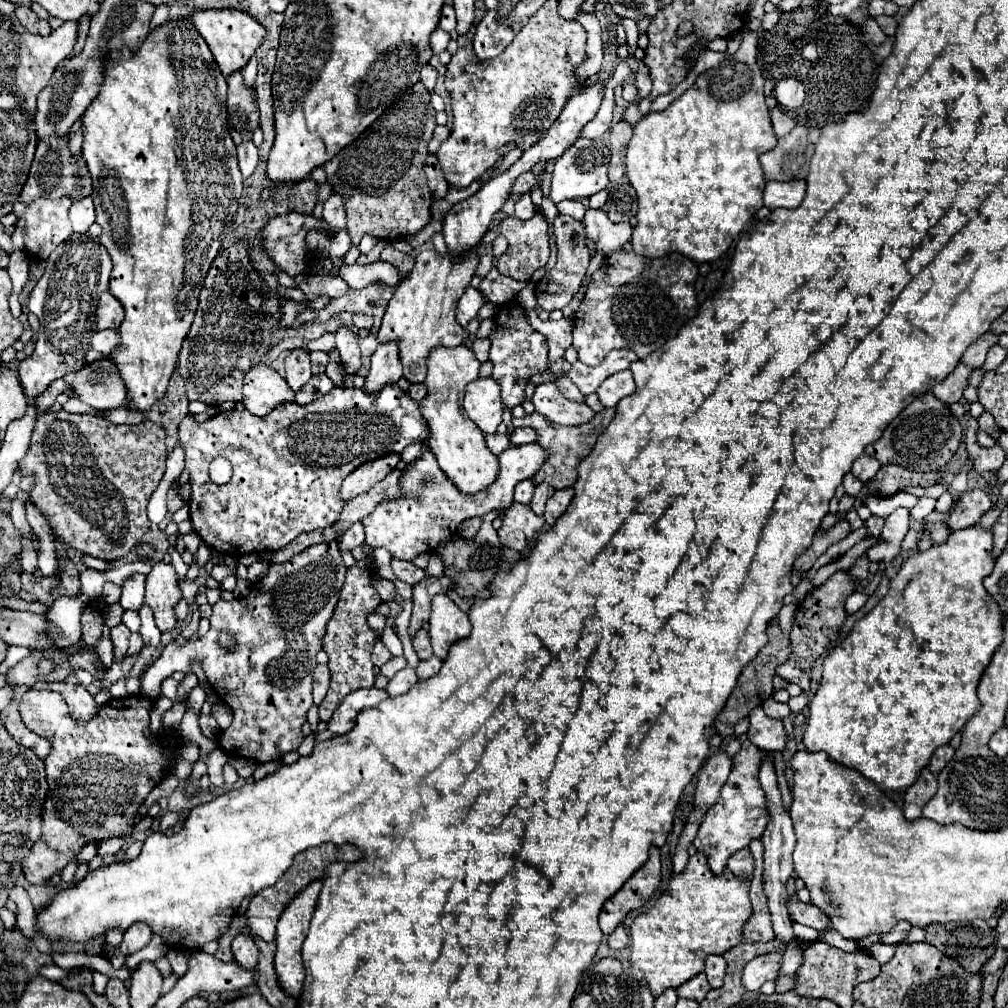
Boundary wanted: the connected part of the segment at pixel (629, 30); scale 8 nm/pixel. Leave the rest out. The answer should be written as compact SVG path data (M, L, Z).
M619 17L619 20L622 22L625 29L626 43L629 46L628 53L634 54L636 48L638 47L637 41L640 35L636 22L630 18L625 17Z

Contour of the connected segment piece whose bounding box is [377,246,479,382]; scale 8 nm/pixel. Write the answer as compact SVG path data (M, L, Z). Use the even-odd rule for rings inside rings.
M479 246L461 256L443 256L435 250L423 250L415 258L413 270L397 284L393 298L387 304L383 324L379 328L379 342L399 340L399 356L403 362L403 376L409 382L423 382L427 374L425 358L433 346L459 346L465 338L463 326L455 320L455 306L469 286L475 266L479 264Z

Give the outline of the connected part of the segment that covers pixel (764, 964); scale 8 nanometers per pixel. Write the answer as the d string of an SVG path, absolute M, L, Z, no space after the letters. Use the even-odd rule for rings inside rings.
M783 950L763 954L763 956L747 962L747 966L743 968L743 976L741 976L743 986L747 990L759 990L763 986L763 982L775 980L779 966L781 966L781 954L783 954Z

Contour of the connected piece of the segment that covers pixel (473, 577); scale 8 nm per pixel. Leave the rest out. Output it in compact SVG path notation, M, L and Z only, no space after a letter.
M497 512L483 516L483 526L479 528L475 538L471 538L471 540L459 538L457 542L447 542L441 546L441 552L445 554L445 576L455 582L455 590L465 598L467 596L469 598L473 598L473 596L487 598L489 596L487 586L495 578L495 574L499 570L509 570L521 558L519 552L509 550L499 542L499 536L497 536L495 528L491 526L491 522L495 518L497 518Z

